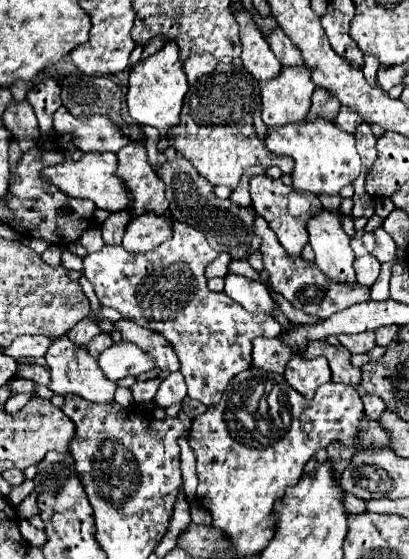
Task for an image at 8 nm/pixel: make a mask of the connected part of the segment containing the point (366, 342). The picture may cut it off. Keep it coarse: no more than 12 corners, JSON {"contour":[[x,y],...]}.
{"contour":[[375,333],[337,337],[351,353],[369,353],[375,343]]}

